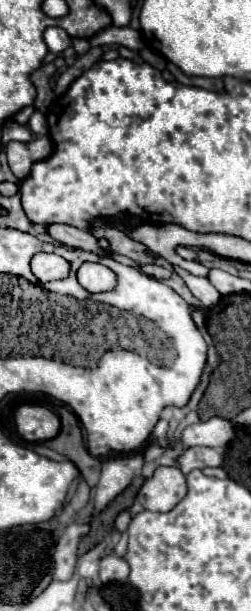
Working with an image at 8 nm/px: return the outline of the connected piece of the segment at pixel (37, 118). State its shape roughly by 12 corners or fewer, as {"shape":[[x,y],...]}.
{"shape":[[34,111],[28,127],[34,135],[48,135],[46,119]]}

